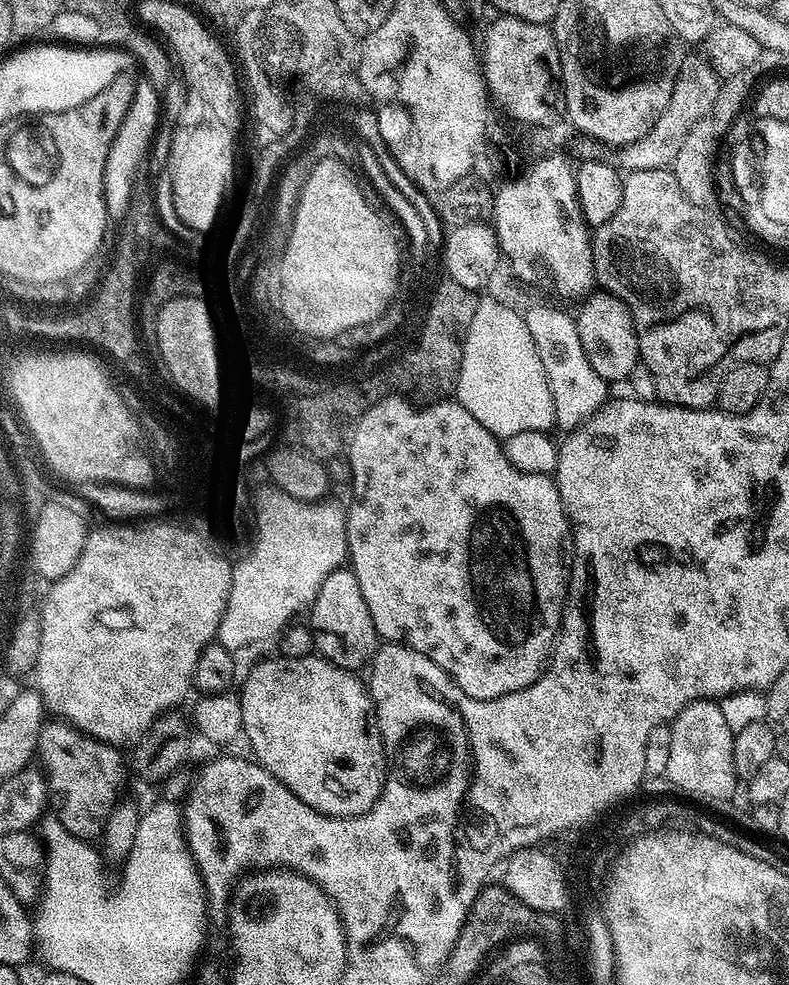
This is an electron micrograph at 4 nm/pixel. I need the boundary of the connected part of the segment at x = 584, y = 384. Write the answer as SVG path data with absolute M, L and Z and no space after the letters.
M532 308L523 313L523 318L530 330L530 338L534 338L538 358L542 358L542 366L546 370L557 421L561 425L579 425L599 408L604 407L610 396L609 381L603 380L594 370L594 366L590 366L582 350L582 342L578 338L576 321L569 313L567 316L560 308Z

